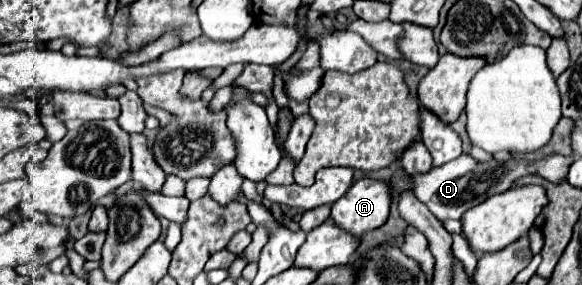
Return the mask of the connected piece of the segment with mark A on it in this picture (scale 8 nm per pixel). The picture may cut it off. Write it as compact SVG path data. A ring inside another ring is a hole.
M359 179L349 191L333 203L331 219L337 227L361 237L381 227L389 217L389 185L375 179Z

